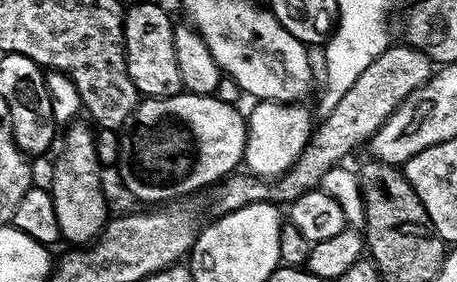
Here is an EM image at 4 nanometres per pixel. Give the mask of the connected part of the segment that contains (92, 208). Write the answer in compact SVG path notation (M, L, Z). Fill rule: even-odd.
M72 124L67 127L64 138L64 155L56 166L50 193L54 200L54 212L58 215L60 237L68 244L88 244L100 237L109 221L108 202L100 187L102 167L96 155L96 134L93 127ZM92 129L92 130L91 130Z

